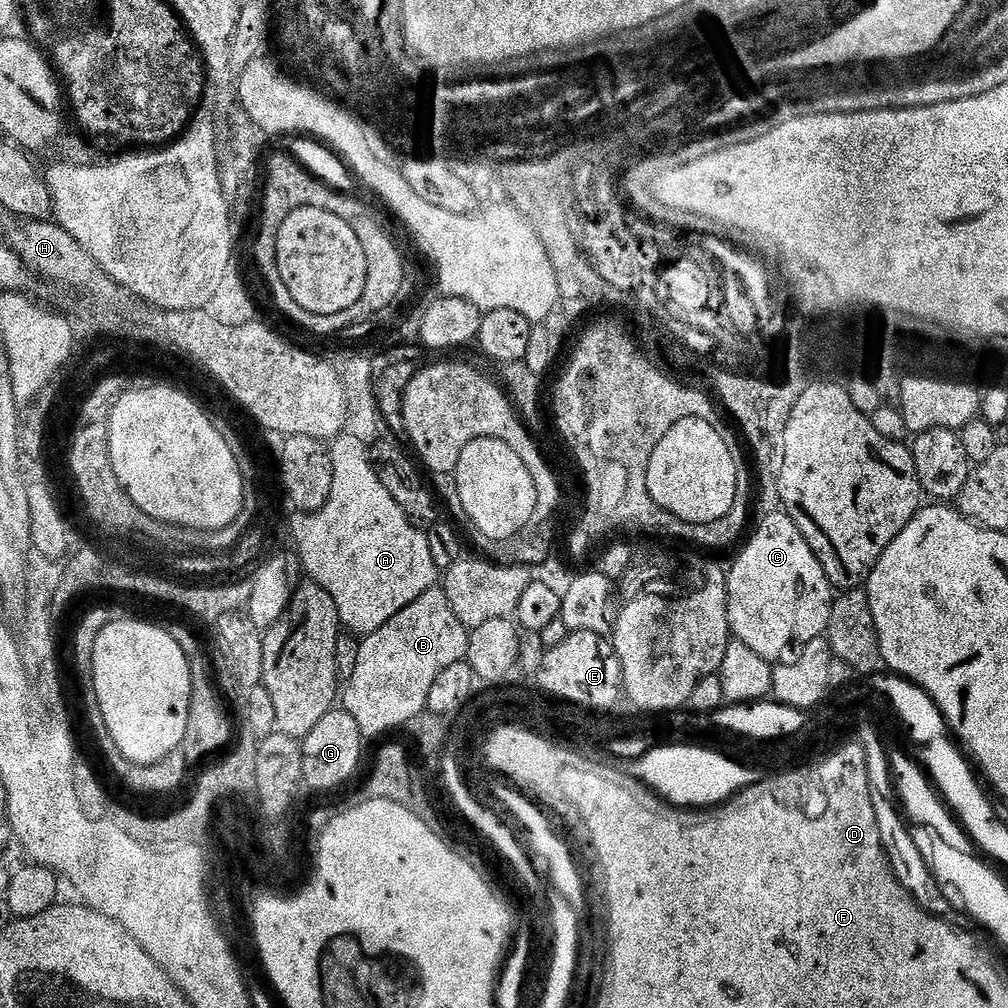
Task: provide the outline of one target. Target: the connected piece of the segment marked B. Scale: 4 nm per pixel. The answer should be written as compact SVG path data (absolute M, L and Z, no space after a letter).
M443 587L431 588L426 590L426 594L409 600L406 610L393 611L381 624L384 625L377 632L370 633L361 642L360 649L356 652L352 677L348 680L348 689L345 692L343 689L342 692L343 711L349 712L354 722L358 722L358 730L364 738L380 736L391 728L403 729L410 718L427 709L434 678L438 678L438 674L442 674L446 666L459 664L468 655L469 629L458 622L454 610L450 610L450 602Z

